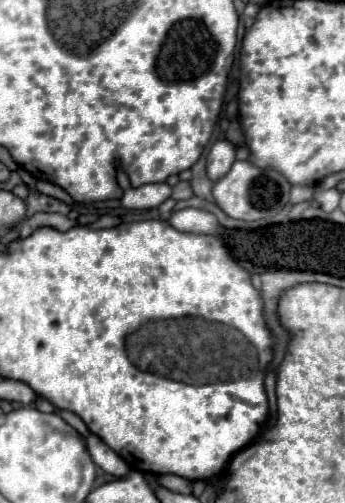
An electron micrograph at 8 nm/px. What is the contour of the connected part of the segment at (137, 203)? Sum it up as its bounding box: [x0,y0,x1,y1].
[117,162,171,210]

